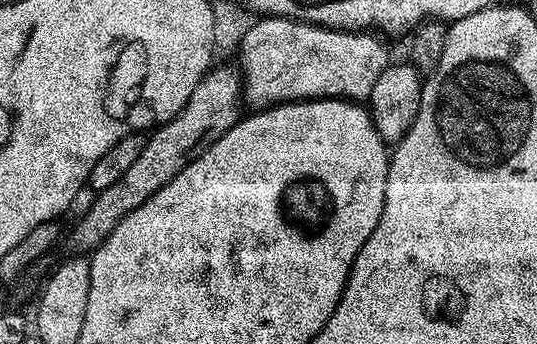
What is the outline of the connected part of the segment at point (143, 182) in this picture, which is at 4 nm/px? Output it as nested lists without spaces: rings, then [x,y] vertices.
[[[234,64],[219,65],[207,70],[207,74],[197,83],[193,95],[189,95],[189,103],[181,107],[181,111],[172,121],[166,121],[164,125],[158,126],[148,136],[145,143],[145,151],[113,187],[98,190],[95,202],[83,213],[83,218],[75,225],[71,233],[71,245],[76,254],[87,255],[98,249],[101,242],[111,234],[113,227],[129,215],[129,211],[137,211],[145,199],[157,195],[165,183],[169,183],[193,159],[197,159],[212,145],[225,131],[232,129],[241,119],[239,113],[239,101],[241,105],[241,94],[244,84],[241,73]]]

